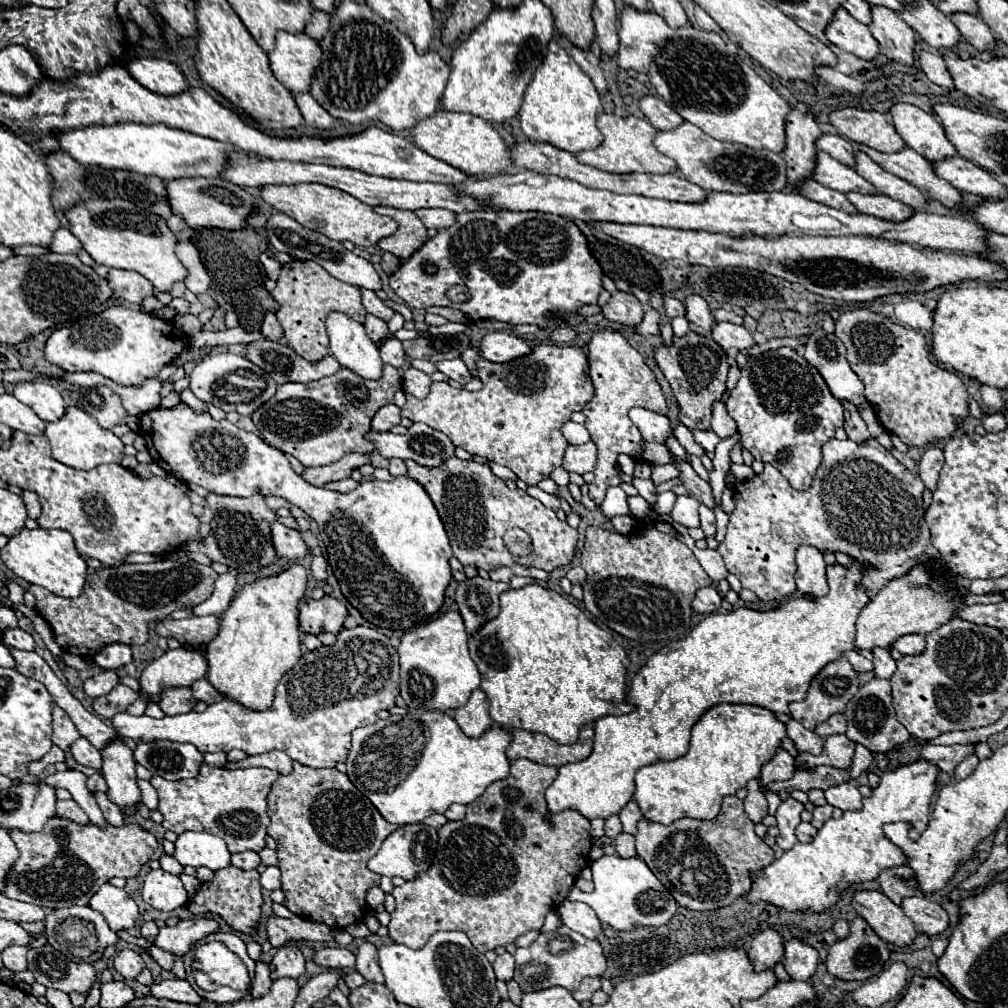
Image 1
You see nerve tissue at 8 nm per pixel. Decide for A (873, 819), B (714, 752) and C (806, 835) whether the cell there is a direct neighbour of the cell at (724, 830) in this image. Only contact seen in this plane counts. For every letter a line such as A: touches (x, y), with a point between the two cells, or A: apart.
A: touches (756, 872)
B: touches (690, 817)
C: apart

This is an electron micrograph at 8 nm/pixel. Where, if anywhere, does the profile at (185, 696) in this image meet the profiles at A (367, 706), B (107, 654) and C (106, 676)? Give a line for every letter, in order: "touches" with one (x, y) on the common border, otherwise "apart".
A: touches (179, 713)
B: apart
C: apart

